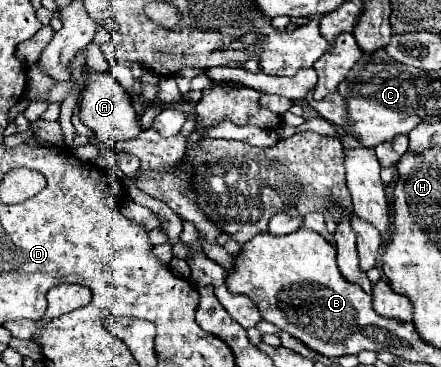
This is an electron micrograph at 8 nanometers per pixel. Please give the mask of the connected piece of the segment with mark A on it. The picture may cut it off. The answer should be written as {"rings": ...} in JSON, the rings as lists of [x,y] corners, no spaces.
{"rings":[[[91,72],[85,88],[81,92],[79,100],[79,120],[89,126],[99,140],[129,140],[137,138],[141,132],[139,118],[135,114],[135,108],[131,106],[131,98],[127,90],[119,84],[119,80],[113,76],[113,72]]]}

